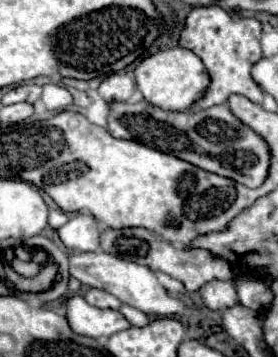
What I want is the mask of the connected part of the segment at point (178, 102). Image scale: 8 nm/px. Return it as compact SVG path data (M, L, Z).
M175 47L175 49L161 49L159 53L141 61L135 69L137 89L143 93L145 101L165 111L187 111L193 103L197 103L205 91L209 89L209 73L203 61L189 49Z

